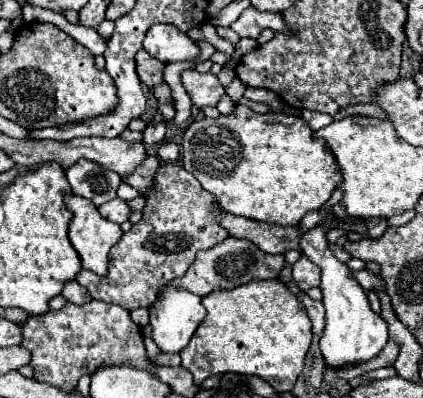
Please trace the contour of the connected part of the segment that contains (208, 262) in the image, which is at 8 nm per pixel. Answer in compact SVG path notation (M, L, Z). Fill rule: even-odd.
M227 237L225 241L221 241L219 245L199 251L195 255L193 265L187 269L187 273L175 281L170 281L164 285L157 293L157 298L161 297L161 293L167 287L185 287L191 293L205 297L213 291L225 291L225 289L235 289L243 283L249 283L251 279L277 279L281 269L285 267L285 257L283 255L271 255L271 253L263 253L257 245L253 245L247 239L237 239L237 237Z

